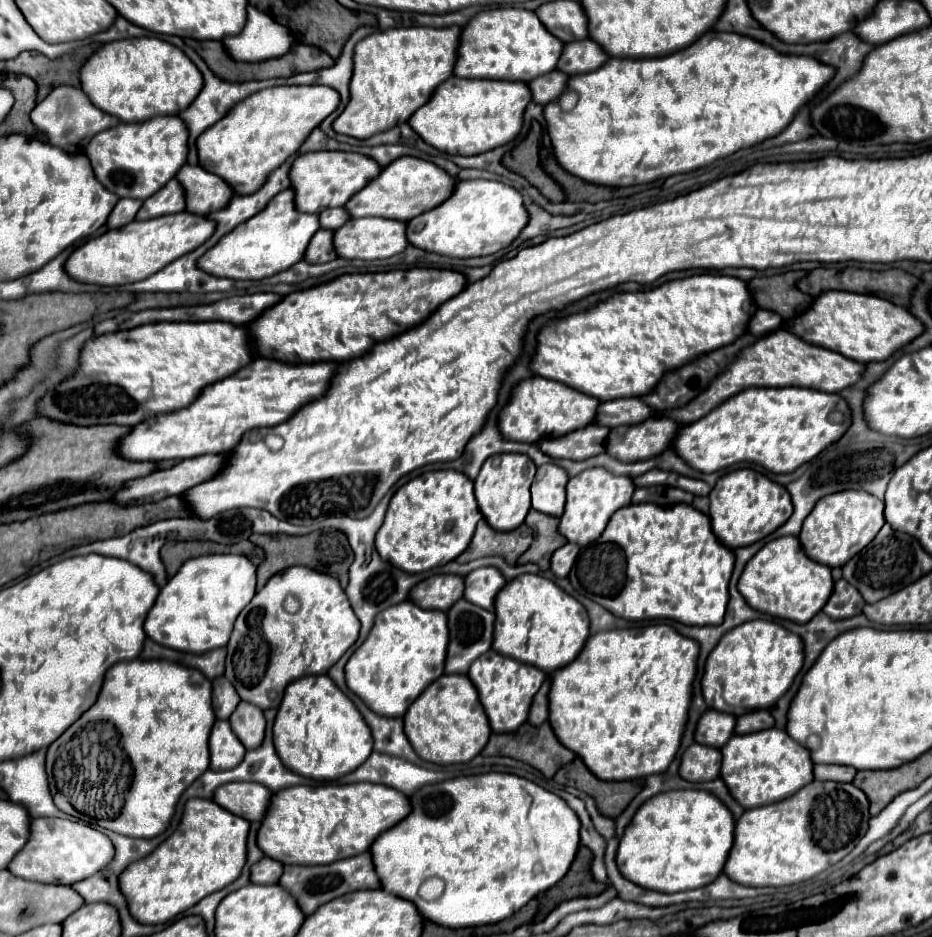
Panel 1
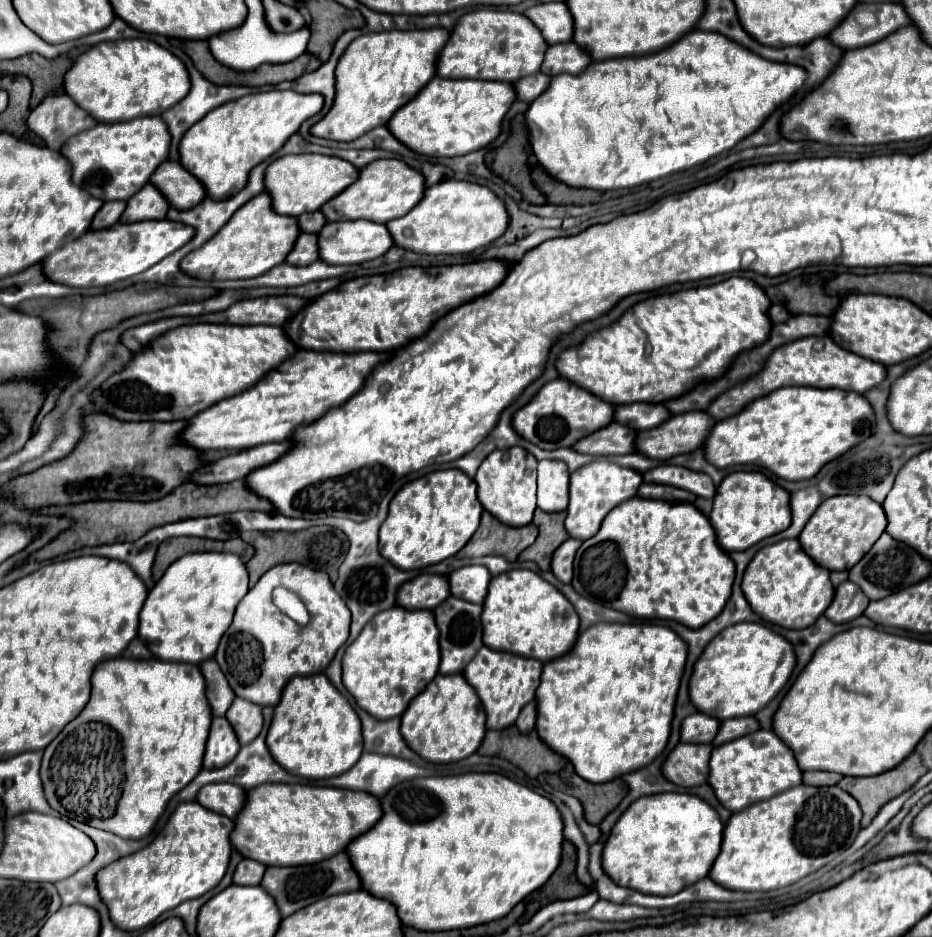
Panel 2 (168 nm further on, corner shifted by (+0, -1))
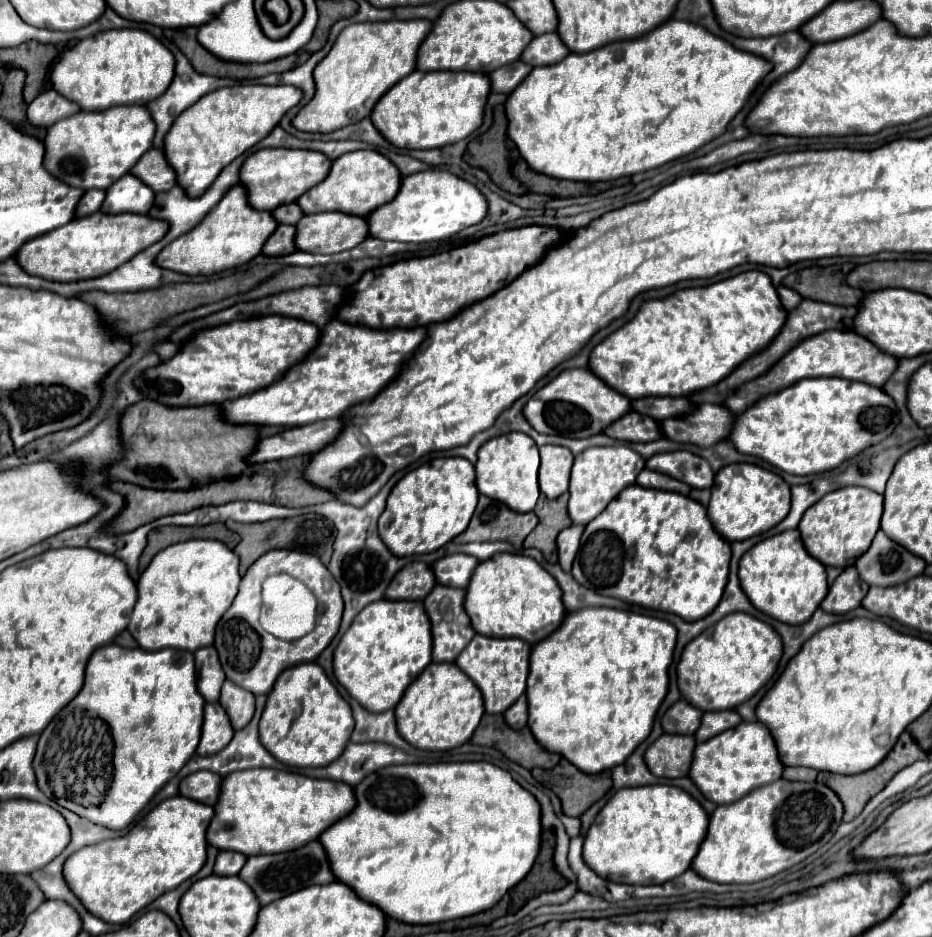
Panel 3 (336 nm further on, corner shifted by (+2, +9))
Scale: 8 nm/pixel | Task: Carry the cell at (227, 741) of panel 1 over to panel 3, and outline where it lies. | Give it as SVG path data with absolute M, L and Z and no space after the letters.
M207 704L197 754L209 756L213 752L221 752L221 748L225 748L225 744L229 744L229 740L233 738L233 732L235 730L229 724L229 716L221 708L221 704Z

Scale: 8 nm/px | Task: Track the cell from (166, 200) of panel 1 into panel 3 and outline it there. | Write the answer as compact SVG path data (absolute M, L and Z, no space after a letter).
M129 174L117 180L117 184L113 184L113 188L107 190L107 198L101 212L147 214L149 208L153 206L153 200L155 200L153 190L147 184L143 184L137 176Z

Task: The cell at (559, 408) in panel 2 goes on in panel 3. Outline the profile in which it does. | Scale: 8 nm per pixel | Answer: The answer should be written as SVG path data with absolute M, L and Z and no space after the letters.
M587 368L563 370L549 384L539 388L523 408L527 422L539 434L563 434L569 438L587 438L601 434L609 422L629 412L629 398L609 388Z

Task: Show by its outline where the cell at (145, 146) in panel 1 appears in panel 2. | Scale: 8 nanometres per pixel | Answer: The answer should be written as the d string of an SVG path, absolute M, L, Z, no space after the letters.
M145 116L129 122L95 124L83 134L69 138L61 152L71 162L71 180L83 186L91 196L99 200L127 200L141 190L155 168L167 160L171 136L161 116Z

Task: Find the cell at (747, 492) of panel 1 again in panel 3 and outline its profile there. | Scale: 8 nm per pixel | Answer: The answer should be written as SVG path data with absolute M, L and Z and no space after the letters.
M729 464L715 474L707 512L717 534L727 542L735 542L767 532L769 528L779 524L789 514L789 502L789 484L775 472L763 470L755 464Z

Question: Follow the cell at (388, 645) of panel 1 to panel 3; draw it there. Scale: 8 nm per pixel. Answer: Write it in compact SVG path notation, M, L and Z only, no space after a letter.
M377 600L357 614L341 638L333 660L335 678L363 708L373 713L391 710L407 686L429 666L431 642L429 616L425 616L421 602Z

